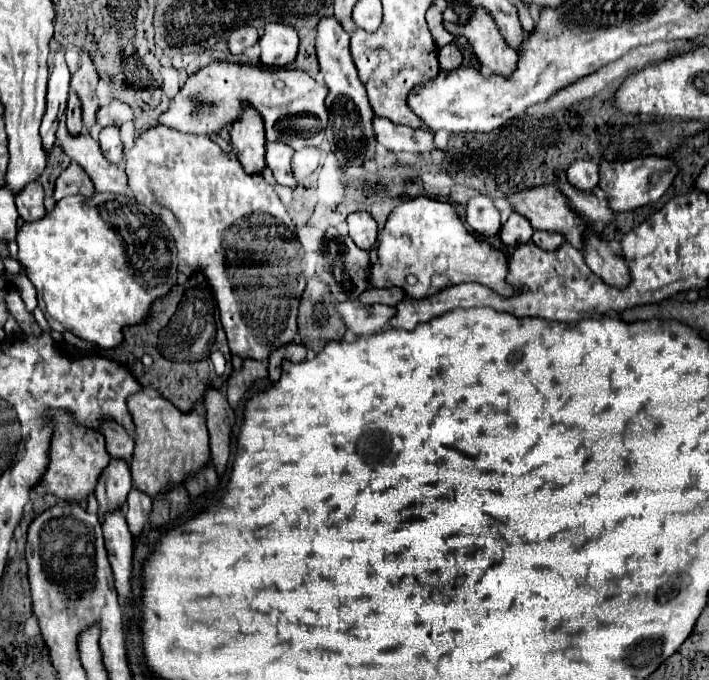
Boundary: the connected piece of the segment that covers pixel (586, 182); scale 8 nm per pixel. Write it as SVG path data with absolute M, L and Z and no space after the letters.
M575 160L567 168L567 180L577 190L591 192L597 186L597 178L599 178L599 164L591 162L591 160Z

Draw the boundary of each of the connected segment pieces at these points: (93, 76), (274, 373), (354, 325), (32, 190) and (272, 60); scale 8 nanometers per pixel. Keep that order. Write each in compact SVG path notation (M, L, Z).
M81 54L81 66L71 78L71 88L77 90L77 96L83 106L83 124L85 132L91 132L97 126L97 110L99 110L99 100L95 94L99 76L95 72L95 66L87 54Z
M289 344L289 346L273 350L273 354L269 356L269 380L277 382L277 378L281 376L281 362L283 360L303 362L305 358L307 358L307 350L303 344Z
M359 300L339 302L335 304L335 310L345 322L345 326L357 336L371 336L371 334L381 332L383 326L397 314L395 308L389 308L383 304L365 306Z
M31 182L29 186L25 186L23 192L17 194L15 204L23 222L35 222L35 218L45 216L47 212L43 206L43 188L39 182Z
M267 24L259 38L261 62L265 66L283 68L297 58L299 32L289 24Z

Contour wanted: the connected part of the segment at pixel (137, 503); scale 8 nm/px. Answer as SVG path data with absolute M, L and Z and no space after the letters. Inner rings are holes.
M131 490L129 498L127 498L127 526L129 526L129 532L133 534L133 538L137 540L143 532L143 526L147 524L149 520L149 514L151 514L151 498L139 490Z

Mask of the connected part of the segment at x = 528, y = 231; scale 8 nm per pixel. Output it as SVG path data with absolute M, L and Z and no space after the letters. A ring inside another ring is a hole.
M511 214L509 220L501 226L501 232L499 232L499 238L505 246L517 246L517 244L525 244L529 242L533 236L533 228L531 224L527 222L525 216L521 214Z

